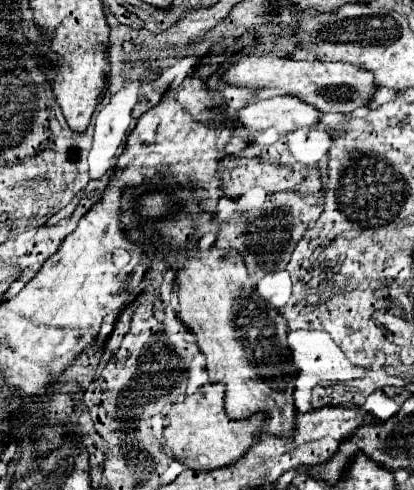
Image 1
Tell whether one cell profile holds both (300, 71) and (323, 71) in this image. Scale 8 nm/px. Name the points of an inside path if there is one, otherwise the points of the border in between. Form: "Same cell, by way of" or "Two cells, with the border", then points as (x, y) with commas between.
Same cell, by way of (312, 72)

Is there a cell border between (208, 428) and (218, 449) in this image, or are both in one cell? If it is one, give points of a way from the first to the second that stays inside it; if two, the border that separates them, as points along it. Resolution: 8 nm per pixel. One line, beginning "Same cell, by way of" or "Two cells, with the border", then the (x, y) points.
Same cell, by way of (214, 439)

